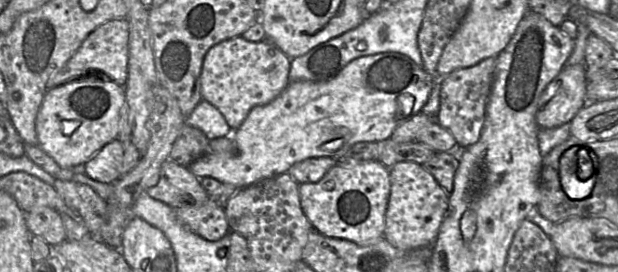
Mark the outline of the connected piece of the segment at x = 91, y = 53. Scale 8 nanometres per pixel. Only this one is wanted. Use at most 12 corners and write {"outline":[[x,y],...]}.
{"outline":[[126,18],[92,31],[47,83],[47,90],[103,75],[128,78]]}

